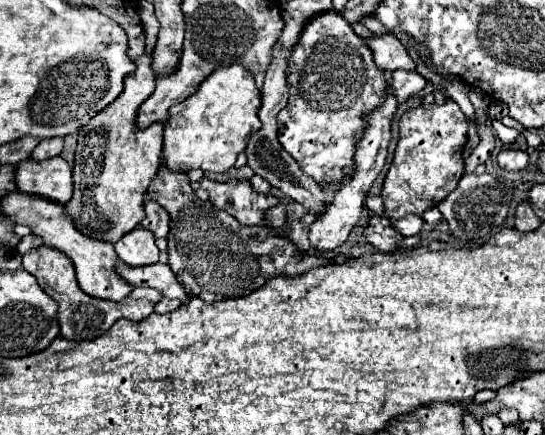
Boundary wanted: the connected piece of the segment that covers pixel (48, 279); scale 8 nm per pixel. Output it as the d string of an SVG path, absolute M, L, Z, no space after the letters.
M36 247L32 251L28 251L26 255L22 255L22 267L26 271L30 271L42 289L46 289L46 293L50 297L54 297L60 305L58 309L58 321L60 321L60 333L66 339L96 339L100 337L104 331L108 331L118 319L126 317L130 321L142 321L146 319L152 311L154 311L154 303L148 299L130 299L126 297L126 301L122 303L114 303L114 301L104 301L104 299L94 299L90 295L86 295L78 283L76 283L76 275L74 275L74 265L72 259L68 255L64 255L58 249L52 247Z

